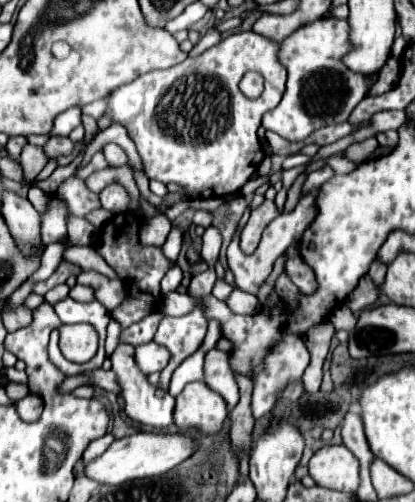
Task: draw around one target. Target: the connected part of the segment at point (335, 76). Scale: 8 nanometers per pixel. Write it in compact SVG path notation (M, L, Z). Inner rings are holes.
M330 16L300 26L282 42L280 62L288 70L286 92L280 104L264 114L262 126L266 130L272 130L288 140L304 140L308 134L322 126L340 124L350 118L356 104L368 92L370 76L362 78L362 74L354 74L342 66L340 58L350 48L346 34L348 22Z

